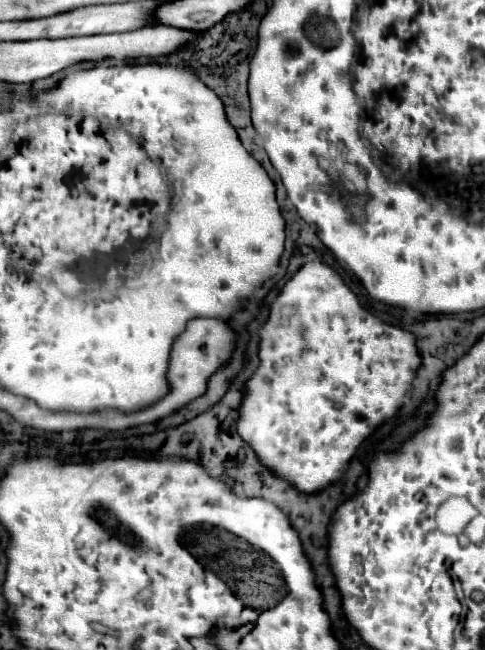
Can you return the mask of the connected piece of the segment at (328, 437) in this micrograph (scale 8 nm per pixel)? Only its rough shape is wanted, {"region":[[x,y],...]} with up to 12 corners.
{"region":[[333,269],[261,327],[239,433],[303,493],[403,407],[421,363]]}

